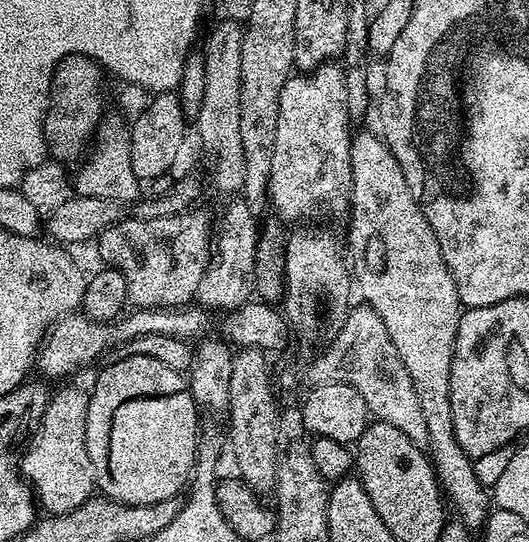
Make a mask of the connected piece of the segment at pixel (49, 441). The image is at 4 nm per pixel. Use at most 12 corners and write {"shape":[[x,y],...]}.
{"shape":[[79,387],[48,398],[21,475],[51,515],[96,490],[87,401]]}

